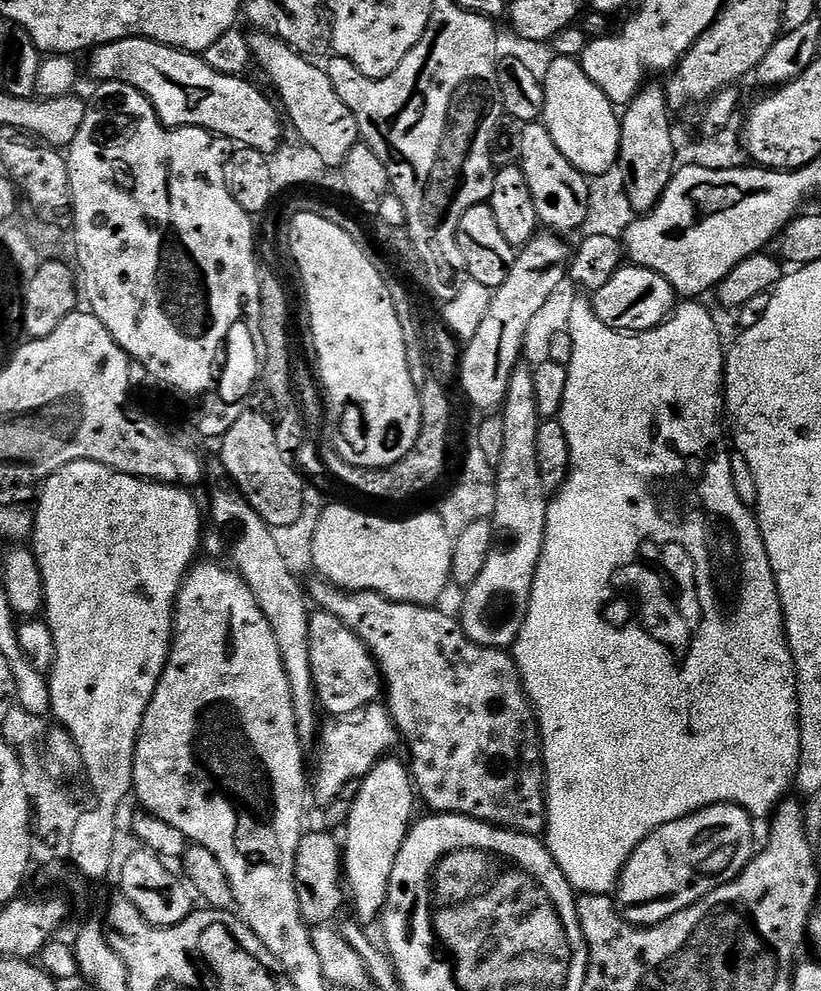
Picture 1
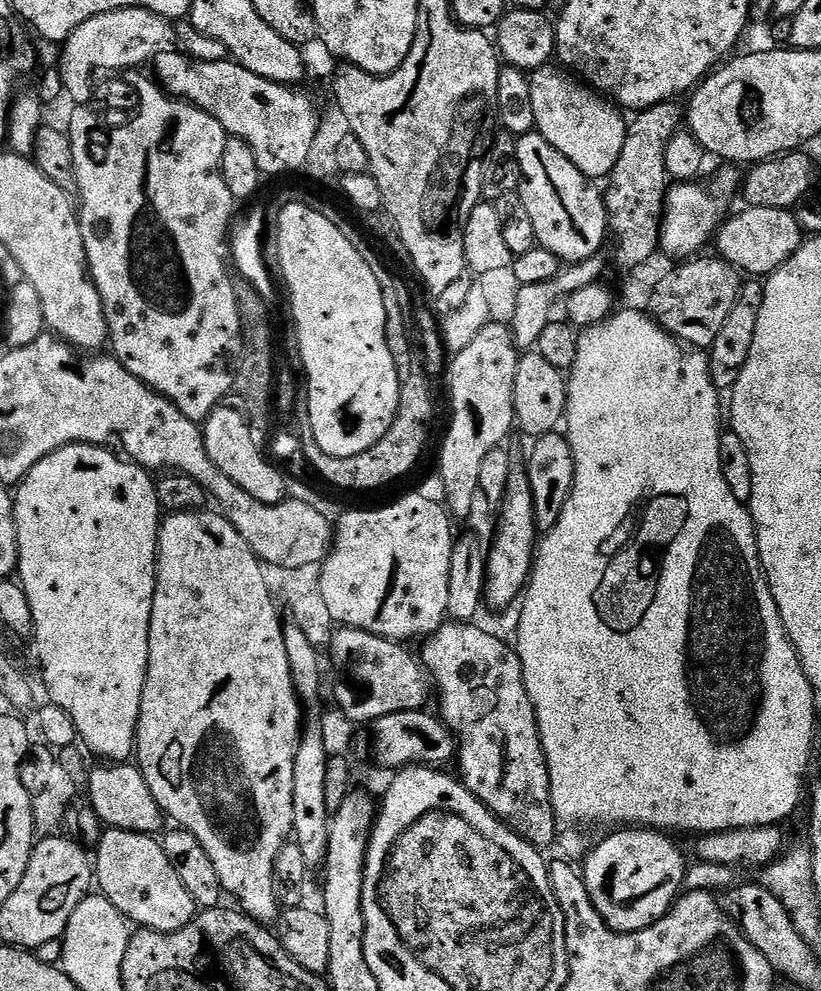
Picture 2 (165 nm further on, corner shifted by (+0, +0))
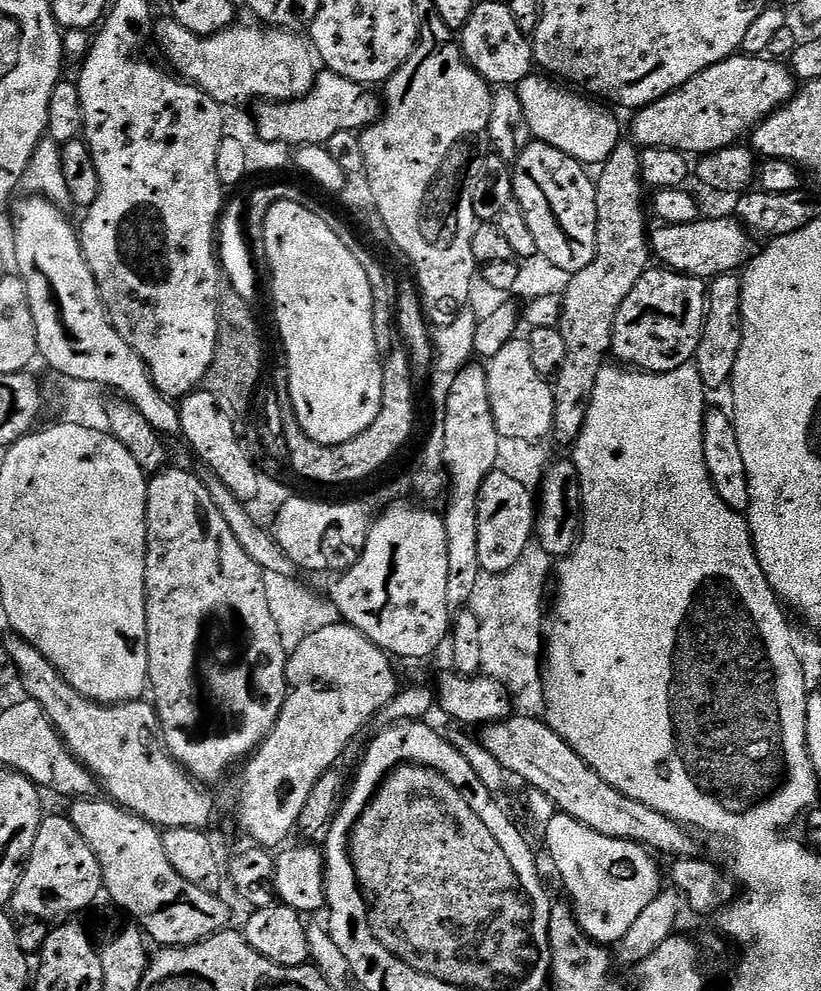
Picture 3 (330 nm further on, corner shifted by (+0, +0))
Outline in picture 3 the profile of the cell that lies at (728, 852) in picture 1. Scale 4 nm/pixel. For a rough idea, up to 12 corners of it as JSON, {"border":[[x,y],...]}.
{"border":[[562,811],[548,852],[580,929],[619,945],[662,891],[657,857]]}

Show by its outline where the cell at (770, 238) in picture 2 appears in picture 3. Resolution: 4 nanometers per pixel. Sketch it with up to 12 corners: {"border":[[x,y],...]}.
{"border":[[739,219],[660,226],[661,265],[708,282],[753,259]]}

